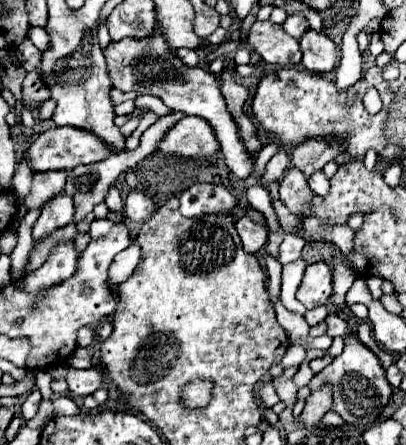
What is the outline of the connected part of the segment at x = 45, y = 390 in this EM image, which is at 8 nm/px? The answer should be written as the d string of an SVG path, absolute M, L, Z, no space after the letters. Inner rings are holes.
M40 369L36 374L36 385L42 395L43 400L50 400L53 395L51 390L52 376L46 369Z

